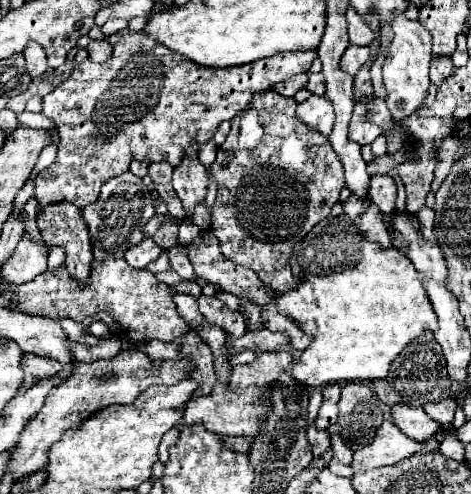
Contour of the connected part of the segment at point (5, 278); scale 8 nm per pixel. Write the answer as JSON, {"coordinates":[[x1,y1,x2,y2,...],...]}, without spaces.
{"coordinates":[[23,237,17,249,13,251,11,259,1,267,3,291,33,281,39,273,43,273,47,269,47,253,49,253,49,245,33,243,27,237]]}

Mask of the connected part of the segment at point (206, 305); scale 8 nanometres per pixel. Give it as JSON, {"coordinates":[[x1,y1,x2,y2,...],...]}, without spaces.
{"coordinates":[[201,295,197,303,199,303,199,311,203,313,203,317,207,317,207,321,211,321,211,325,223,329,231,337,245,335,247,327,245,327,245,319,241,317,241,313,231,311,223,301,215,297,207,297,207,295]]}

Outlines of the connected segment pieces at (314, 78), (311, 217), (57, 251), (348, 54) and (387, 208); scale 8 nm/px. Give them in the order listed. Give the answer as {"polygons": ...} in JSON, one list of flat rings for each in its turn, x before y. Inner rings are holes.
{"polygons":[[[307,73,309,77,309,83,307,83,307,89,311,93,317,93,317,95,323,95,325,93,325,83,323,83,323,75,321,73]],[[273,89,255,93,251,105,233,117,229,137,219,147,217,159,211,165,211,173,217,181,211,231,221,241,221,253,235,261,235,265,253,269,267,287,279,293,295,287,289,267,293,245,331,213,331,207,339,201,339,191,345,187,343,165,331,149,329,137,307,129,307,125,295,117,295,109,297,101,293,97,283,97]],[[51,247,51,253,49,253,49,269,53,271,53,269,61,267,63,261,65,261,65,251,63,251,63,247]],[[349,45,341,57,341,69,349,75,357,75,357,71,371,59,371,47]],[[373,175,369,187,369,199,375,203,383,215,391,215,395,211,397,185,389,175]]]}

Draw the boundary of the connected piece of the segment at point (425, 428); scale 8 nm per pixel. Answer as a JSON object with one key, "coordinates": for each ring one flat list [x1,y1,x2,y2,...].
{"coordinates":[[393,405,391,407,391,421,403,433,407,433,407,437,411,437,415,441,425,441,439,429,439,423,433,421,421,407]]}

